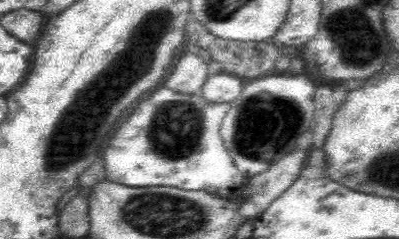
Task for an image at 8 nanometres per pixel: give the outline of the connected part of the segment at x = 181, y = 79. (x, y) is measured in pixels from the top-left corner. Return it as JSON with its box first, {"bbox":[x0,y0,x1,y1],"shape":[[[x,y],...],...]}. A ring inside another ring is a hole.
{"bbox":[164,49,211,94],"shape":[[[185,49],[184,53],[181,55],[179,60],[173,64],[173,70],[170,72],[167,77],[164,77],[164,85],[167,86],[167,88],[170,88],[171,90],[174,90],[175,92],[180,92],[181,94],[198,94],[200,89],[202,88],[203,84],[205,84],[207,80],[207,76],[209,72],[211,71],[211,68],[209,68],[209,62],[203,62],[199,56],[193,56],[193,54],[185,54]]]}

